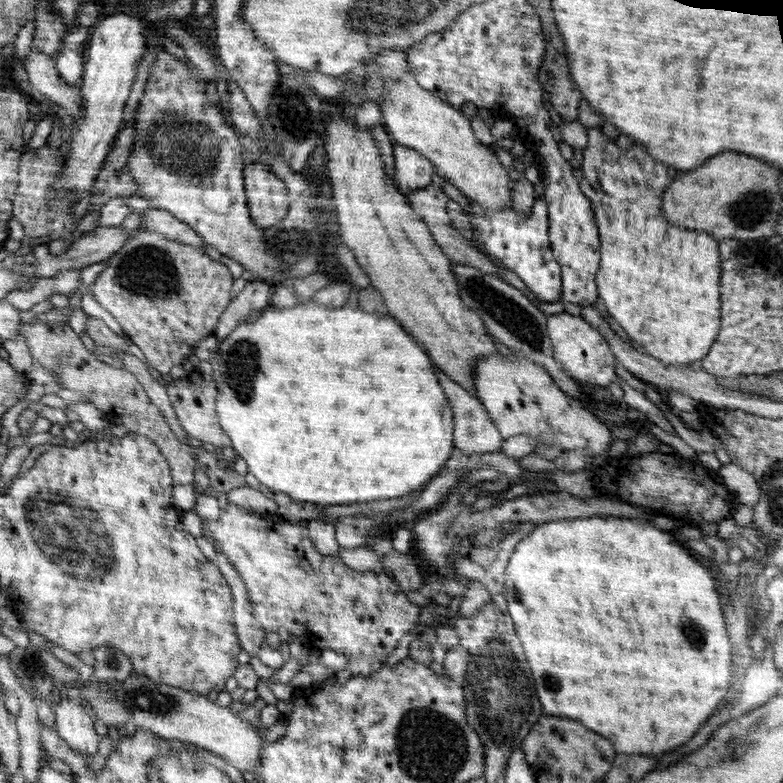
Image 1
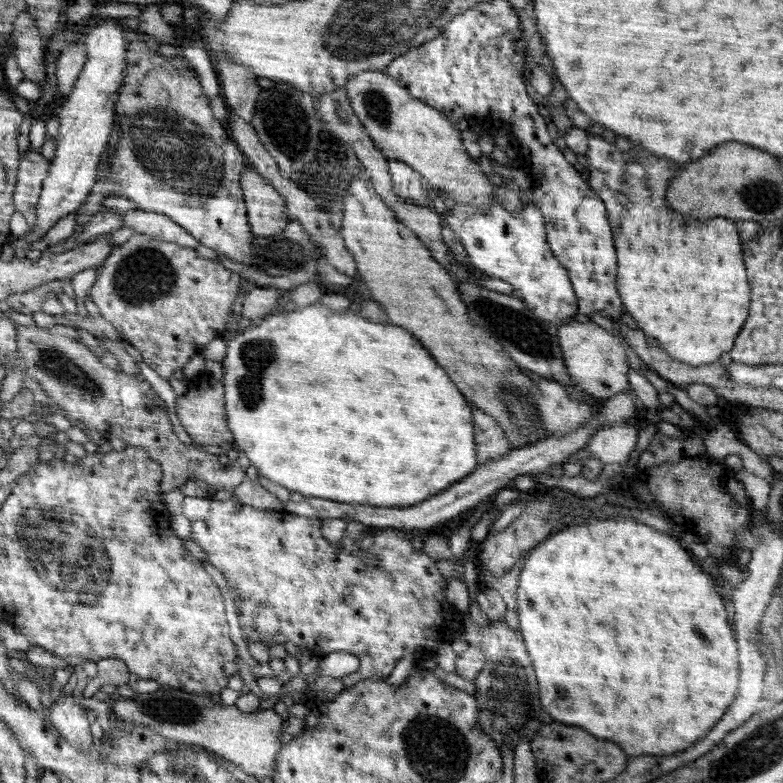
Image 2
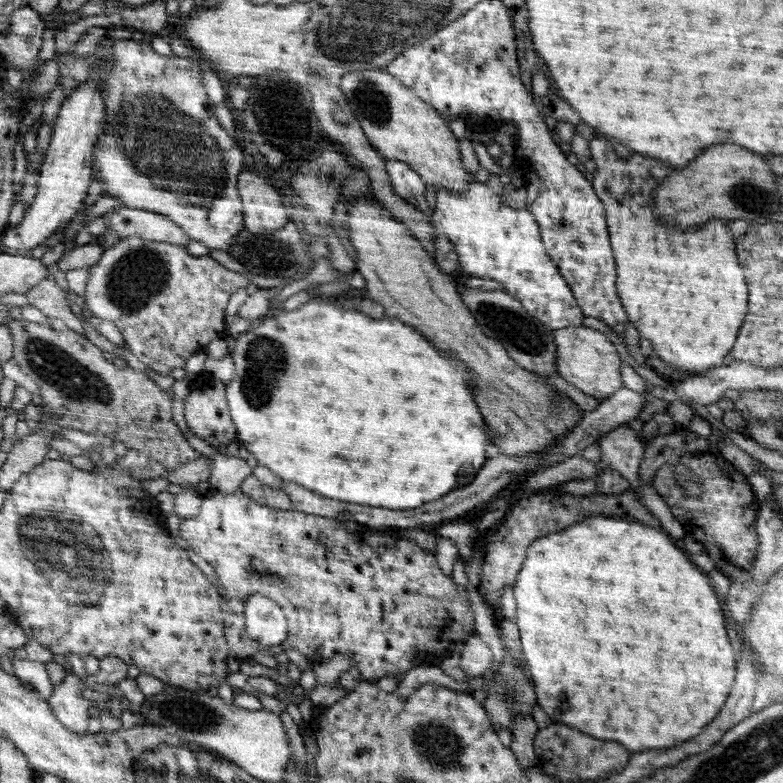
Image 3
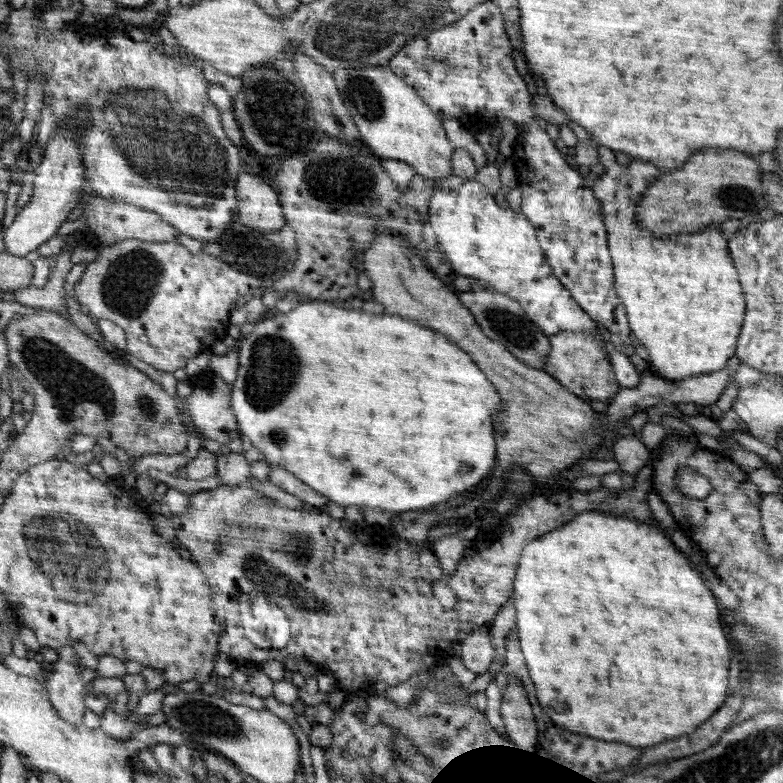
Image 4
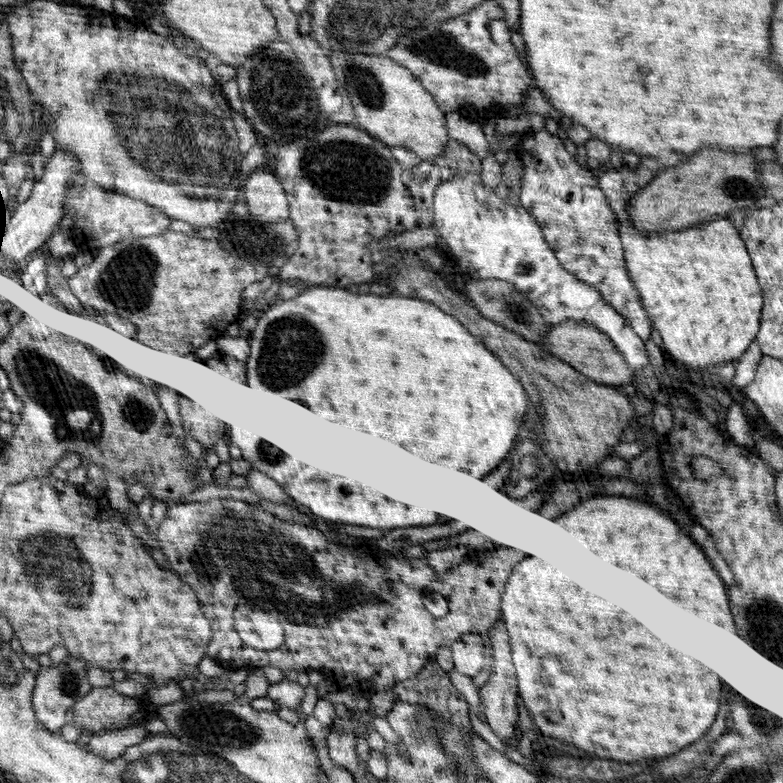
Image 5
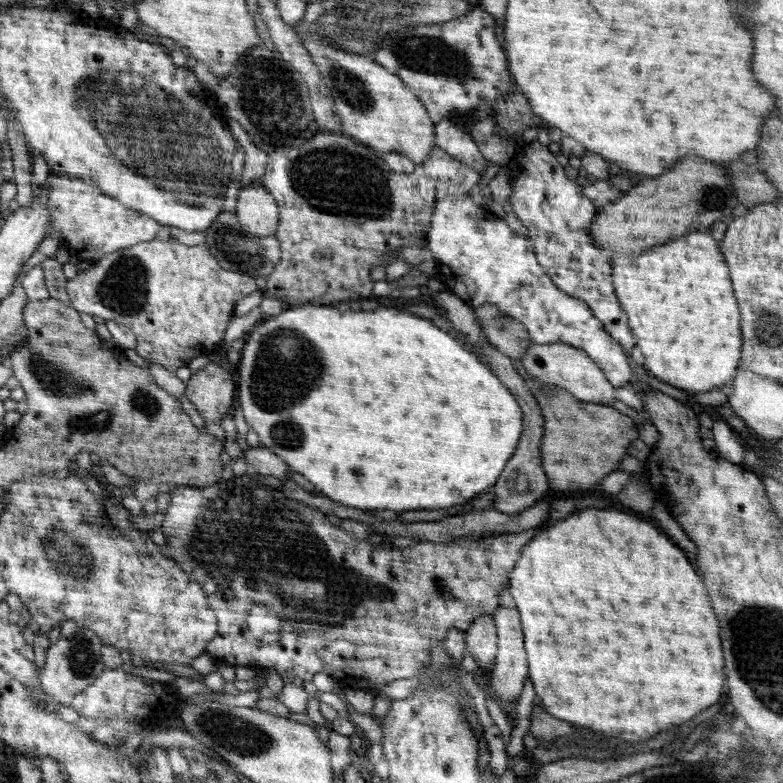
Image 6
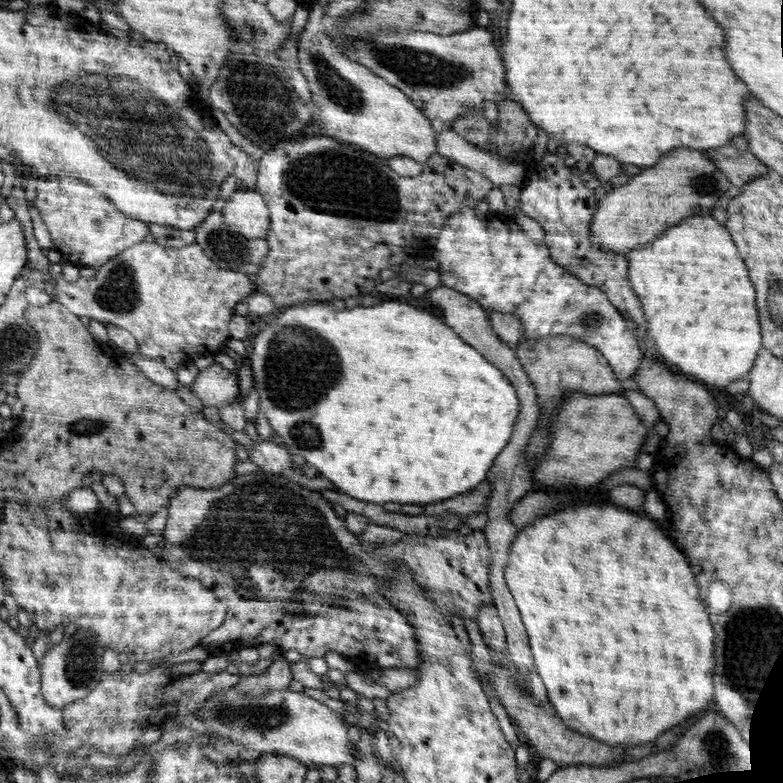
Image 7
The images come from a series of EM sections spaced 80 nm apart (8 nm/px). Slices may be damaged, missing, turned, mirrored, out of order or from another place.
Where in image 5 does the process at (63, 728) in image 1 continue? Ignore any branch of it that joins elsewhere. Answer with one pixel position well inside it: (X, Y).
(59, 689)

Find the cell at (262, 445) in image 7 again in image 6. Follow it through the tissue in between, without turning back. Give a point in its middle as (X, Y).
(262, 463)

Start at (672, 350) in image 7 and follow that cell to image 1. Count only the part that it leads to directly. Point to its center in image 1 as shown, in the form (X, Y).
(661, 288)

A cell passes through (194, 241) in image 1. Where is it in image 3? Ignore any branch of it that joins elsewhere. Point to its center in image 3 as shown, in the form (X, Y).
(127, 221)

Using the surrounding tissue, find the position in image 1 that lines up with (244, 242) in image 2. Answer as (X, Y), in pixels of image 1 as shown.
(240, 234)

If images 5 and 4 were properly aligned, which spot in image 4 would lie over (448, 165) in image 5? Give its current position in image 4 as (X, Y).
(443, 176)

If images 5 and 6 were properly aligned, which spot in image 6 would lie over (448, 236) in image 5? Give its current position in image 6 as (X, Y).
(445, 251)

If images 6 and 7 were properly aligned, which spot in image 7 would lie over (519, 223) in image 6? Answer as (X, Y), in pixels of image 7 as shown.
(532, 221)

